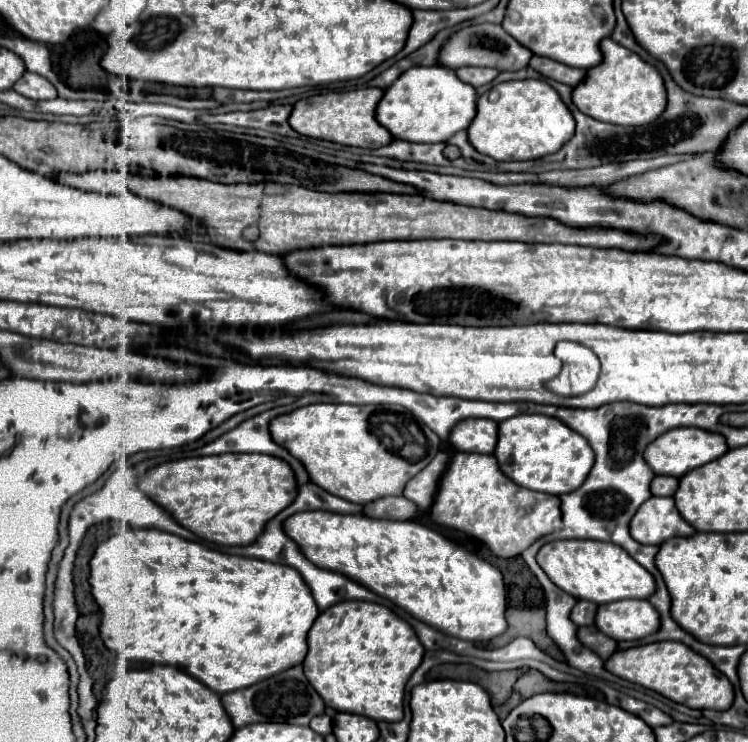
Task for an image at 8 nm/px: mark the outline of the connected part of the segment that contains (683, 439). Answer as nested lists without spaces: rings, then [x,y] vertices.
[[[677,427],[677,429],[671,429],[671,431],[663,433],[661,437],[657,437],[647,447],[645,459],[657,475],[683,477],[687,471],[691,471],[695,467],[701,467],[705,463],[711,463],[711,461],[719,459],[721,455],[725,455],[727,451],[729,451],[727,439],[721,433],[705,431],[705,429],[699,429],[699,427]]]

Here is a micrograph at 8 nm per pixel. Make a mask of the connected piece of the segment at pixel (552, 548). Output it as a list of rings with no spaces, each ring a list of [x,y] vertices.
[[[551,541],[537,553],[539,565],[545,569],[549,579],[573,595],[575,599],[593,601],[597,605],[621,601],[621,599],[649,599],[655,593],[655,579],[645,567],[637,565],[633,557],[613,543],[603,541]]]

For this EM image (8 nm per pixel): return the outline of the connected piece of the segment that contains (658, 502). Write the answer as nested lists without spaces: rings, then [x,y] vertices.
[[[673,497],[647,499],[631,519],[629,531],[635,541],[645,545],[661,545],[671,537],[689,537],[695,533],[677,511]]]

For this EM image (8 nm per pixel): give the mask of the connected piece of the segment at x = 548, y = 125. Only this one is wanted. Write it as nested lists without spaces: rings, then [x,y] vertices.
[[[543,79],[505,81],[483,93],[479,111],[469,127],[469,141],[479,153],[497,161],[527,161],[557,153],[575,133],[575,121],[559,93]]]

